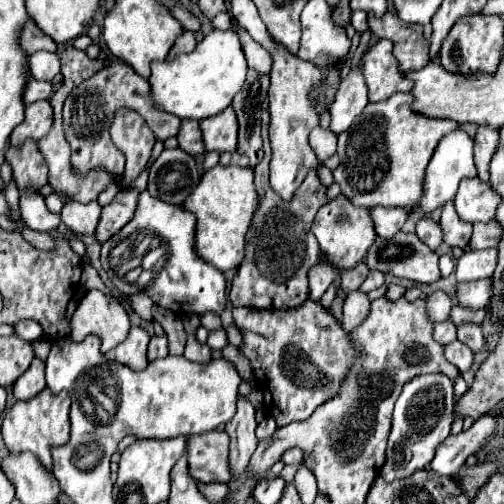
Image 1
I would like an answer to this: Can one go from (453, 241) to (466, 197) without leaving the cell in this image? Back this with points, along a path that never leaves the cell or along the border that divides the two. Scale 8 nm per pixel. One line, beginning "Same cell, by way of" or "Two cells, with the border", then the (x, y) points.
Two cells, with the border (453, 201), (455, 205), (455, 210), (457, 211), (457, 214), (460, 216), (460, 219), (462, 219), (462, 221), (467, 221), (468, 223), (473, 224)

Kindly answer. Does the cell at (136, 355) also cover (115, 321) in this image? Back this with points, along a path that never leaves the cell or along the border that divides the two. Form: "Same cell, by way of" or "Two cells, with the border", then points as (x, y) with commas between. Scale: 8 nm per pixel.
Two cells, with the border (105, 354), (108, 351), (114, 349), (114, 347), (120, 346), (120, 343), (123, 343), (128, 338), (132, 325)

